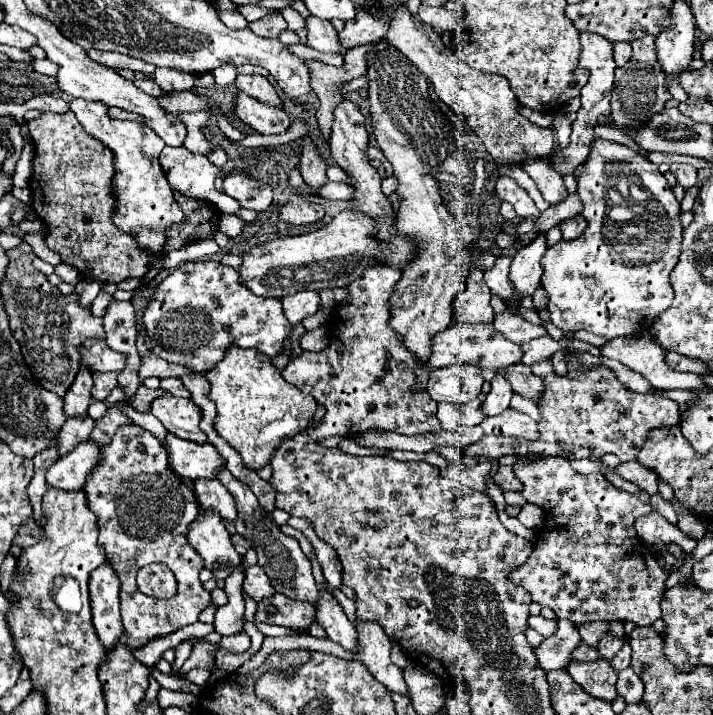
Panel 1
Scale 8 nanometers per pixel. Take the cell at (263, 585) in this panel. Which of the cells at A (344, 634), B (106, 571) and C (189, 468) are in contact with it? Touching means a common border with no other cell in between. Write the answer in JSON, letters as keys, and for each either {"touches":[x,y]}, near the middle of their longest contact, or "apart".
{"A":"apart","B":"apart","C":"apart"}

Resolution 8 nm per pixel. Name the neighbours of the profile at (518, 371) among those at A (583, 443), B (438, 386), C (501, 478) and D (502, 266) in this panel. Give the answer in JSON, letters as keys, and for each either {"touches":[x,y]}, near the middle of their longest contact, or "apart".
{"A":{"touches":[541,381]},"B":"apart","C":"apart","D":"apart"}

